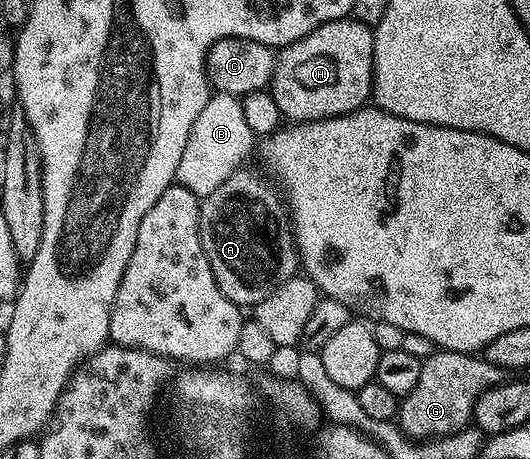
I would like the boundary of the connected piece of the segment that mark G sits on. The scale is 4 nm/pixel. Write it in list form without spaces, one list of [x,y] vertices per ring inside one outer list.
[[[434,350],[421,361],[421,365],[416,384],[408,395],[401,397],[396,417],[397,427],[415,442],[463,431],[471,423],[474,403],[480,394],[504,380],[503,369],[492,366],[484,358],[464,352]]]

